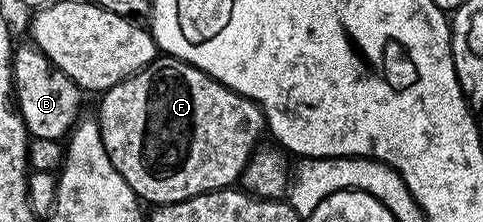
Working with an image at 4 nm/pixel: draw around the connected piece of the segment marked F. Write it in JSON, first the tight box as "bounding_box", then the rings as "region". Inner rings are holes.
{"bounding_box":[100,57,267,205],"region":[[[172,57],[154,59],[142,71],[104,92],[100,99],[103,149],[107,149],[111,165],[119,169],[123,181],[131,185],[138,200],[149,205],[183,201],[199,193],[234,186],[249,164],[249,158],[258,150],[261,134],[264,136],[267,131],[265,115],[258,103],[236,95],[198,67]]]}

